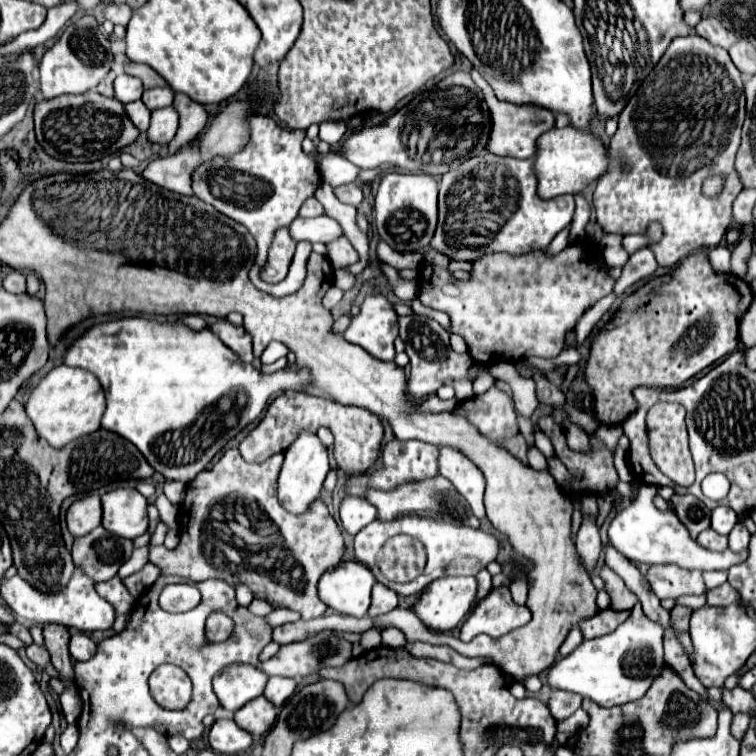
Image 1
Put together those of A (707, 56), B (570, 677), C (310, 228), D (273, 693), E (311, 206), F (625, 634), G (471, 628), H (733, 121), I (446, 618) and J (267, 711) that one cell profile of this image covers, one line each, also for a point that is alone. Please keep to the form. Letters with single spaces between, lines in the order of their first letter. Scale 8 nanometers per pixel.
A H
B F
C
D
E
G
I
J

